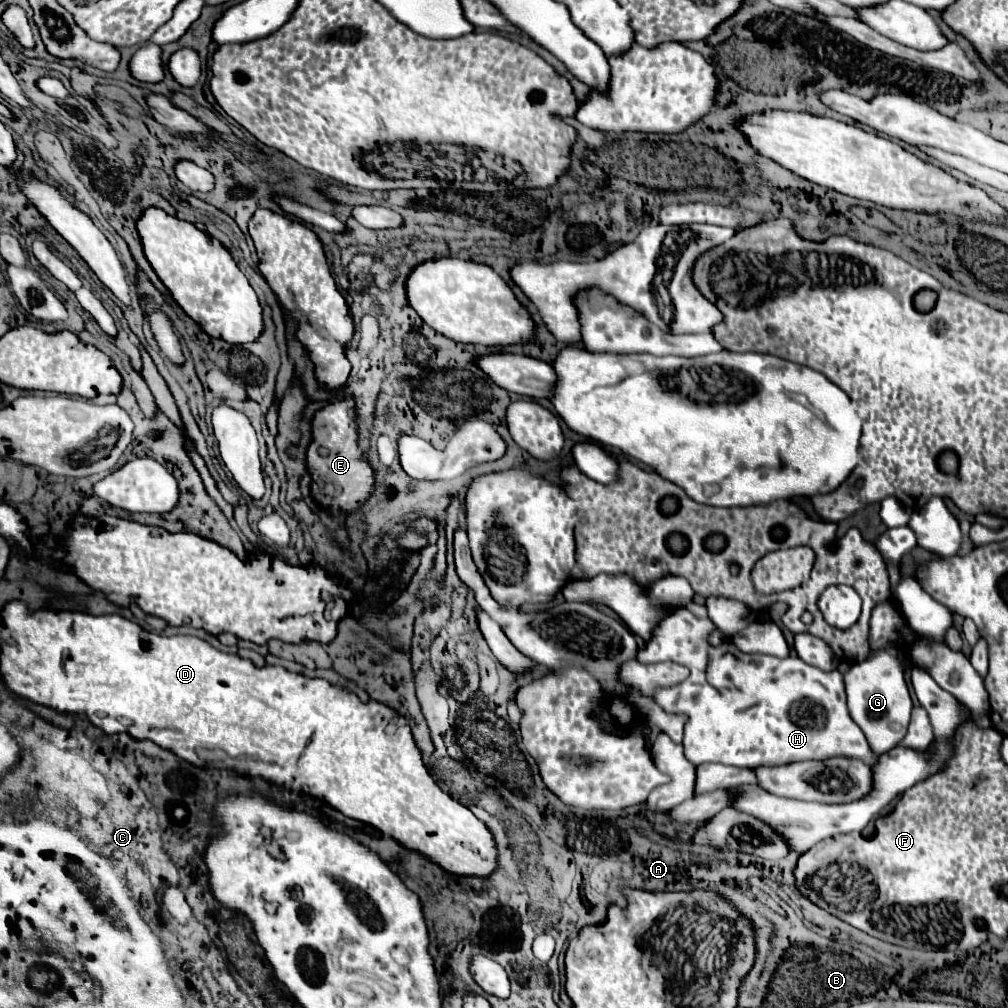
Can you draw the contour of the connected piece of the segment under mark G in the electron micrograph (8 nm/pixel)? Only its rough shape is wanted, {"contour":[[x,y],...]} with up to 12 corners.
{"contour":[[897,646],[843,672],[849,714],[877,754],[913,708]]}

